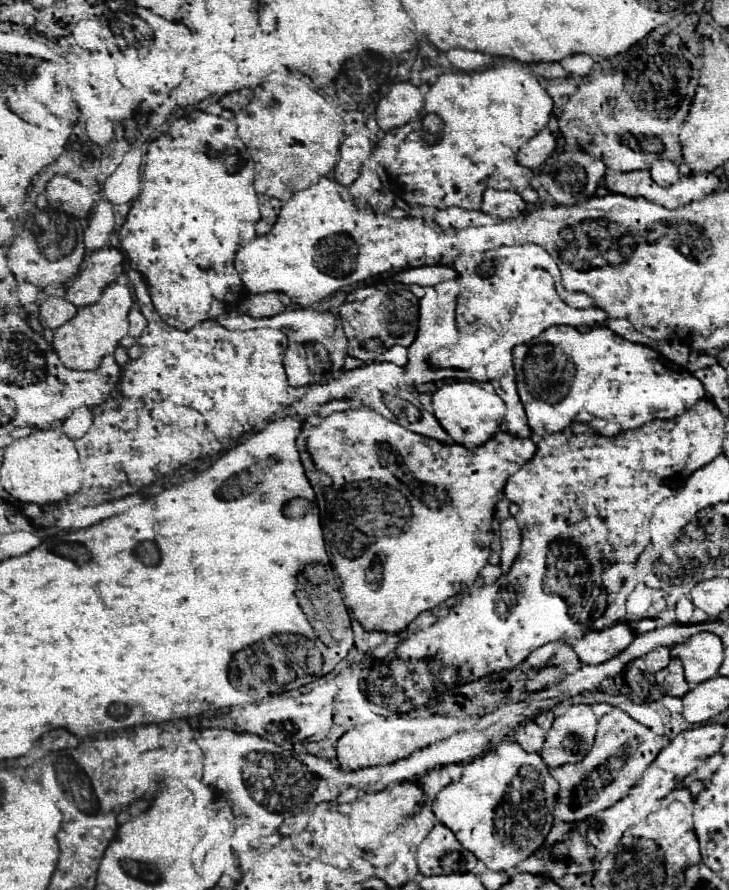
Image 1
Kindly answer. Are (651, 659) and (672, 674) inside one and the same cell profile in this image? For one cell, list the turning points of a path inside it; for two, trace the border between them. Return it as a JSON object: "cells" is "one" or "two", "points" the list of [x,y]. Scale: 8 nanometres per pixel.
{"cells":"two","points":[[651,677],[653,675],[656,675],[660,670],[663,670],[668,665],[668,662],[672,659],[672,657]]}

